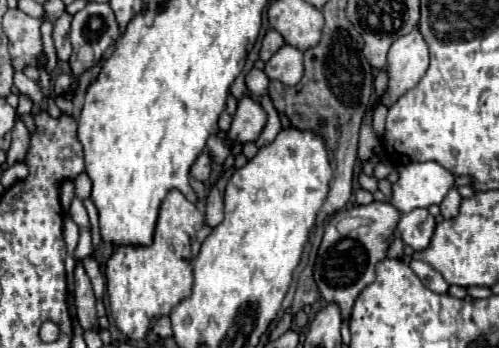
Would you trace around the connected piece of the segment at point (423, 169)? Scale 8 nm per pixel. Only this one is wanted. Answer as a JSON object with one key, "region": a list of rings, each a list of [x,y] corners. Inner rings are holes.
{"region":[[[421,162],[421,164],[407,164],[399,166],[399,180],[393,184],[391,204],[399,212],[411,212],[415,208],[429,208],[431,204],[441,204],[449,190],[455,188],[455,174],[443,168],[437,162]]]}

